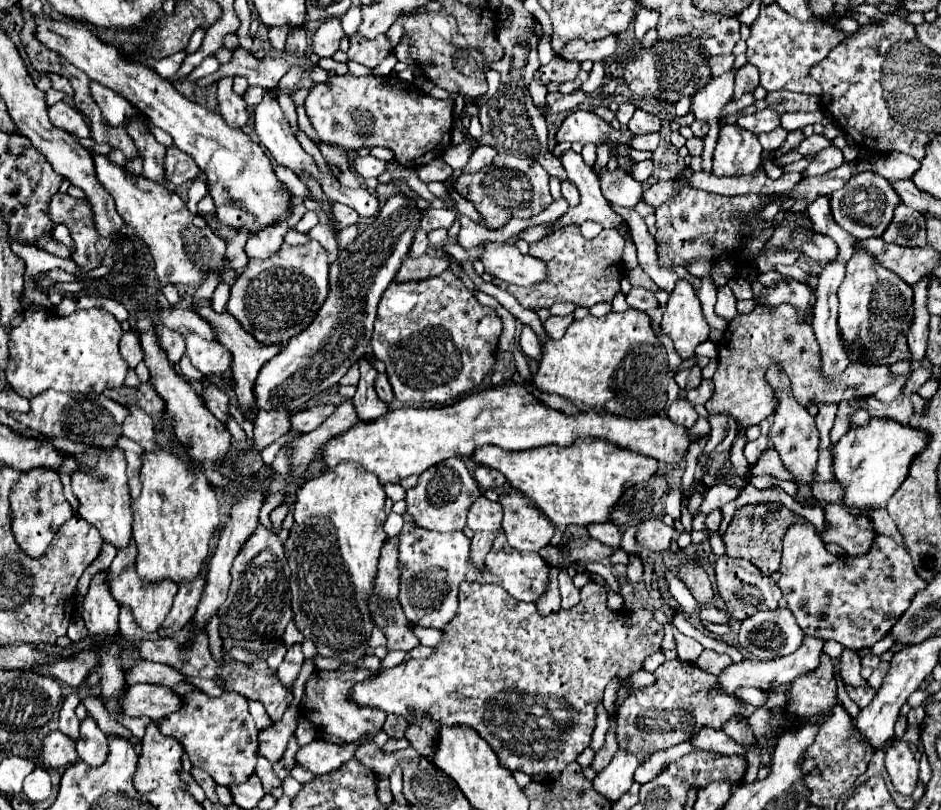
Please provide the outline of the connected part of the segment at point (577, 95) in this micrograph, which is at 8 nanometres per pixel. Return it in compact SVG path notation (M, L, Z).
M578 89L578 91L568 93L568 95L564 95L564 93L548 93L546 99L548 99L550 113L560 113L560 111L572 111L572 109L576 109L580 103L588 101L590 95L586 91Z

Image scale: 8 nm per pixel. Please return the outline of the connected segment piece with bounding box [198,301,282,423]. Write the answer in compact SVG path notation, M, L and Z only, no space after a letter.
M210 301L208 303L202 303L200 309L198 309L198 315L206 321L212 323L216 335L218 335L218 341L228 347L228 351L232 353L232 359L234 359L234 365L232 365L232 381L234 381L234 393L238 397L238 403L240 403L240 411L244 415L244 419L252 421L256 419L256 413L258 413L258 407L256 407L256 395L254 395L254 383L256 383L256 377L260 375L260 369L266 365L266 361L270 361L274 355L278 355L282 351L282 345L276 343L276 345L264 345L264 343L258 343L250 333L246 333L238 323L236 319L230 315L230 313L224 313L224 315L218 315L212 311L210 307Z

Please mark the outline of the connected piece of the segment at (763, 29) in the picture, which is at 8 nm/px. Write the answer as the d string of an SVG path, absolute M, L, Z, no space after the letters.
M772 3L768 7L760 7L758 19L750 25L750 37L748 37L748 63L756 65L760 71L760 83L766 91L794 91L794 93L806 93L806 95L822 95L820 85L814 79L808 79L808 71L812 65L820 63L830 49L834 49L838 43L842 43L846 35L842 35L834 25L812 19L808 23L800 23L794 17L786 15L778 7L778 3Z

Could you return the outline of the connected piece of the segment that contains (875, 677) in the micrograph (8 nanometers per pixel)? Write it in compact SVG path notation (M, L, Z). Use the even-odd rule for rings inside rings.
M880 661L880 665L878 665L878 669L870 675L870 679L868 679L868 683L870 683L870 687L872 689L878 689L880 685L882 685L882 679L886 677L886 671L890 669L888 667L890 665L890 661Z

